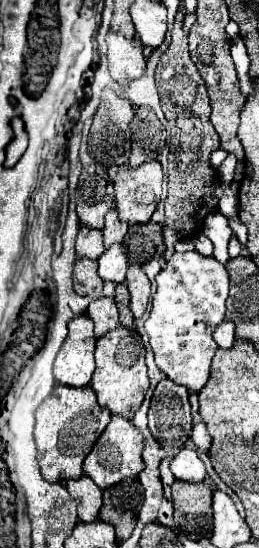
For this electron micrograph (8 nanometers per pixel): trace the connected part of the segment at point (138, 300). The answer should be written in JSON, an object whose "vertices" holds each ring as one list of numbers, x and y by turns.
{"vertices":[[132,264,128,268,128,276,126,276,126,286,130,290,130,308,134,318,140,318,146,310,148,298,150,298,150,280,144,274,144,270,138,264]]}

